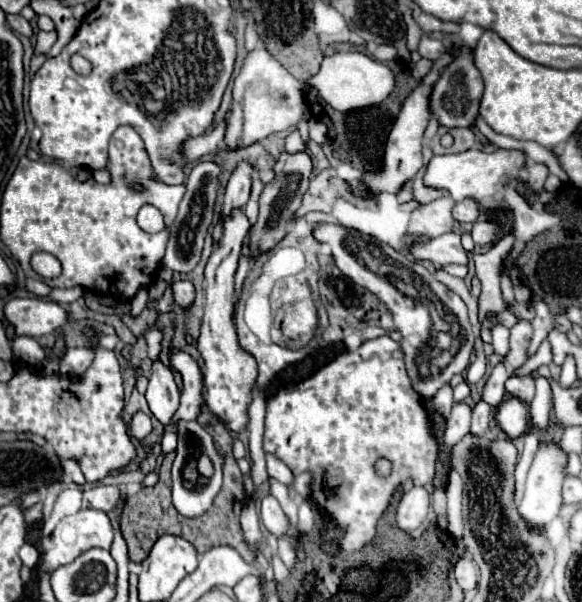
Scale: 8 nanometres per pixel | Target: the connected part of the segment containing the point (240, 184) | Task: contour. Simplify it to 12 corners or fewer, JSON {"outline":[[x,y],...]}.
{"outline":[[240,163],[222,197],[222,221],[238,205],[246,207],[252,167]]}

